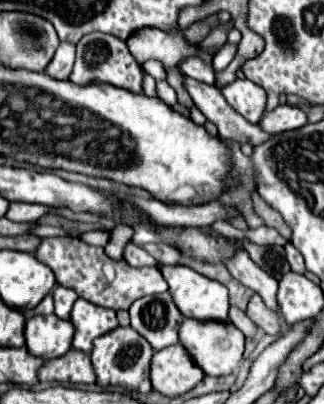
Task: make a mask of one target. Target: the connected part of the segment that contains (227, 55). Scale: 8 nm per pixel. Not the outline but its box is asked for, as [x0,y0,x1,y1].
[212,45,236,73]

